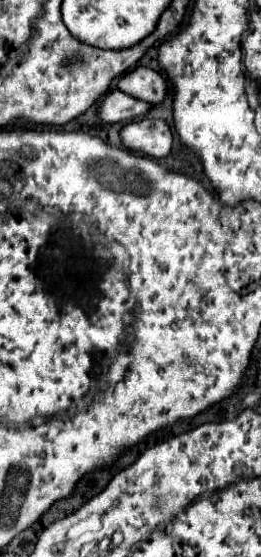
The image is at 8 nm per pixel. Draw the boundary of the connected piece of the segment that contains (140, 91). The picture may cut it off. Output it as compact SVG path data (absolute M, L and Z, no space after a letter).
M135 67L133 71L125 73L117 87L141 101L147 101L147 103L161 103L165 97L167 97L167 81L165 77L151 69L151 67Z

